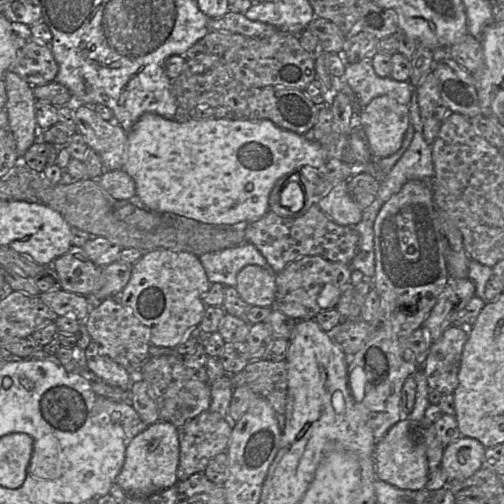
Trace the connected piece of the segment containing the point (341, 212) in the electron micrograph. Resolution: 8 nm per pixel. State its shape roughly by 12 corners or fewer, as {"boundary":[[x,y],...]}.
{"boundary":[[347,181],[337,184],[317,204],[339,225],[356,226],[363,210]]}

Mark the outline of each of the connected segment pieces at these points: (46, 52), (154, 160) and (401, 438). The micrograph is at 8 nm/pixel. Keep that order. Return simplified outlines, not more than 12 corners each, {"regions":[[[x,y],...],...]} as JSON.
{"regions":[[[30,37],[9,70],[35,87],[55,81],[50,45]],[[145,113],[122,170],[150,210],[256,221],[318,142]],[[394,424],[374,451],[378,480],[424,489],[429,474],[418,425]]]}

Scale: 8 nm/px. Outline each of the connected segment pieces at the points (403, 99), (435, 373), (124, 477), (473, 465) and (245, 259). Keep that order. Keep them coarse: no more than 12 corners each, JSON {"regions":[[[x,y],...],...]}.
{"regions":[[[372,59],[346,63],[342,77],[361,108],[375,97],[410,104],[409,81],[378,76]],[[450,326],[431,345],[423,370],[442,395],[458,385],[464,330]],[[157,421],[128,441],[116,484],[146,497],[178,484],[179,432]],[[461,437],[445,447],[440,467],[448,481],[482,467],[485,448]],[[251,243],[203,254],[211,284],[235,287],[240,270],[259,265],[277,275]]]}

